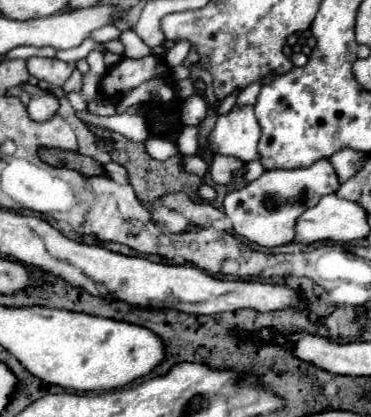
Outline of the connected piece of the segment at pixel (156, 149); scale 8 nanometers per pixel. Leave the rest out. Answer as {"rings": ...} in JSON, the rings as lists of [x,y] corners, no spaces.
{"rings":[[[147,138],[145,148],[151,158],[155,160],[167,160],[177,152],[177,144],[171,140],[157,140],[157,138]]]}

